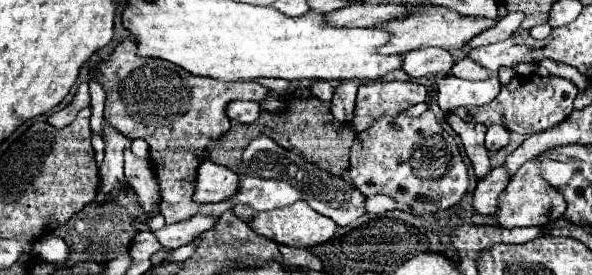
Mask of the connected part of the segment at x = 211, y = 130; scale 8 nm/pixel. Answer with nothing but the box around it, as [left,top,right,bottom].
[91,40,267,222]

